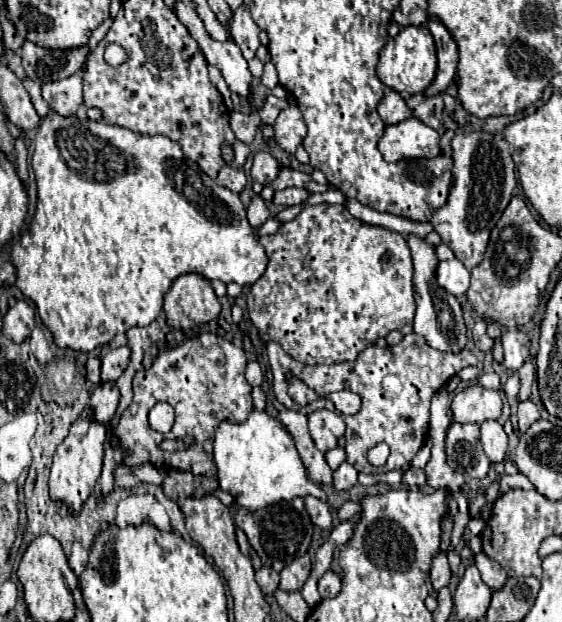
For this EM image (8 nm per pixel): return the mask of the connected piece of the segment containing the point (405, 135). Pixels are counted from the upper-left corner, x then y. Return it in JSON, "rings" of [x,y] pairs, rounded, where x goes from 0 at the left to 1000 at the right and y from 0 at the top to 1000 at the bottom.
{"rings":[[[740,188],[708,201],[690,201],[676,223],[676,246],[687,259],[712,256],[772,256],[783,243],[783,217]]]}

